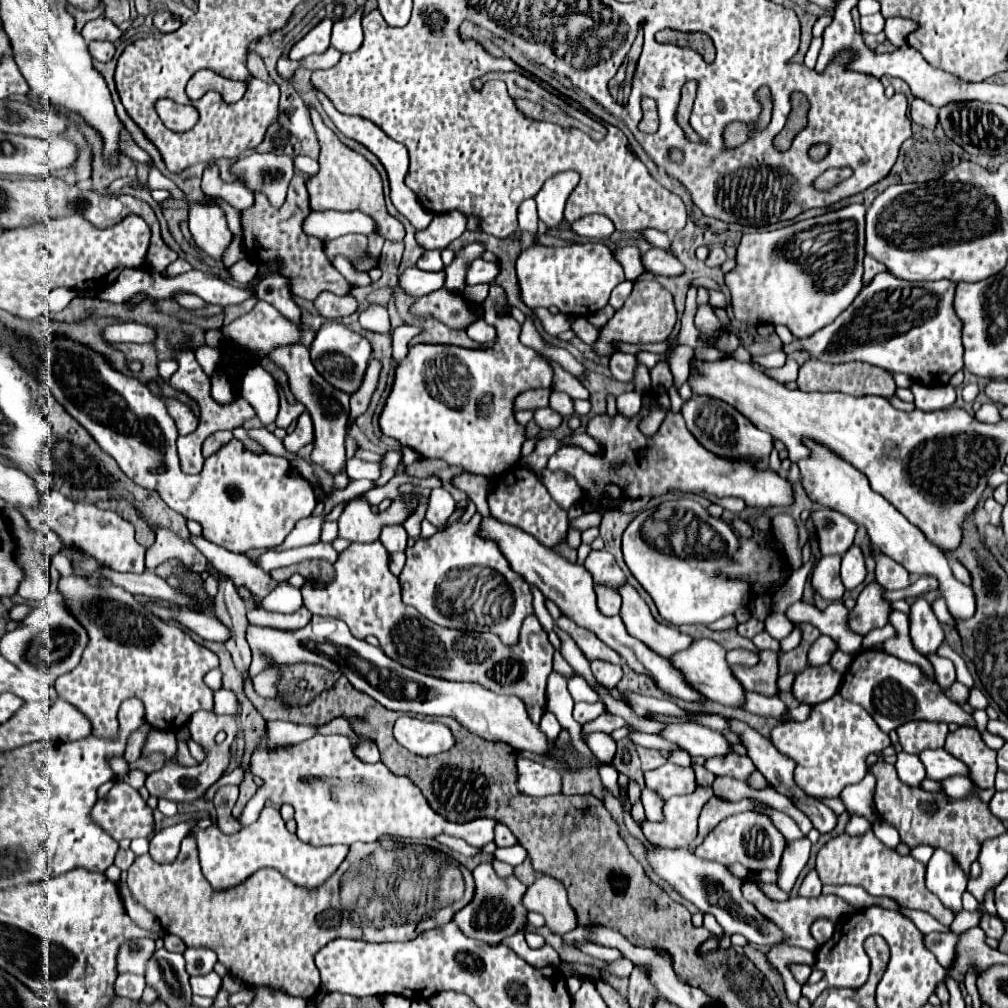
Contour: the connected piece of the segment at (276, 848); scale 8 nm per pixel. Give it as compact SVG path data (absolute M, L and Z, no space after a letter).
M264 806L260 818L254 824L234 834L222 834L216 824L212 824L206 830L194 828L192 832L196 836L200 852L202 874L216 890L236 886L248 874L266 866L276 868L296 886L316 888L340 866L340 862L348 854L348 846L312 846L308 842L302 842L296 834L286 830L280 812L272 806Z

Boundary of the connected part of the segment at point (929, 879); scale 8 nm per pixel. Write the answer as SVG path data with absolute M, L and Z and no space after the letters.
M934 850L926 866L926 888L936 894L948 908L960 912L960 896L966 890L968 876L956 862L958 860L952 858L952 854L948 854L946 850Z

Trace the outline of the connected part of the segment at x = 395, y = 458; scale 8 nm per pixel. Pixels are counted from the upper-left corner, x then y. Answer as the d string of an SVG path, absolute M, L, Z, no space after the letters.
M390 450L390 452L386 452L382 456L382 460L380 460L382 476L376 480L378 486L382 486L382 484L386 484L390 480L390 474L394 474L394 468L398 466L398 462L400 462L400 452L396 452L396 450Z

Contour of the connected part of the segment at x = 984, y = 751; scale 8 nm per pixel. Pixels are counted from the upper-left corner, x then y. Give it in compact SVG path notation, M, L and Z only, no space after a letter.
M960 726L956 732L950 732L946 736L944 750L970 766L970 778L974 784L980 784L980 788L994 786L996 750L982 742L976 728Z

